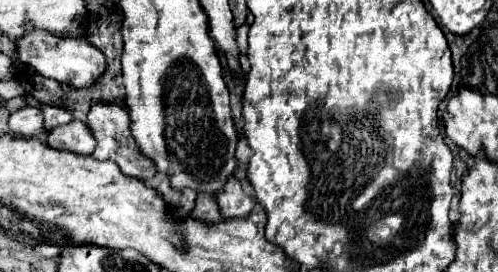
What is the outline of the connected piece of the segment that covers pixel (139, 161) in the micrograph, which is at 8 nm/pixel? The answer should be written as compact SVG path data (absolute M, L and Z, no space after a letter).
M97 102L95 106L91 106L91 112L87 116L87 124L93 130L93 136L97 140L97 148L93 152L95 160L113 160L119 164L123 174L135 176L139 180L149 180L157 174L155 162L141 154L135 138L131 136L131 118L129 118L129 112L125 108L115 106L115 104Z

